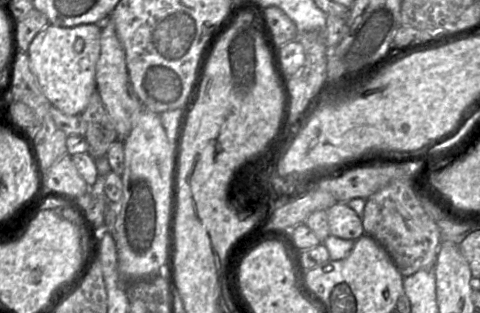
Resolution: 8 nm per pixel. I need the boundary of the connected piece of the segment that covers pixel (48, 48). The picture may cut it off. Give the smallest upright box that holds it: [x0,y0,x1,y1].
[27,24,100,115]

